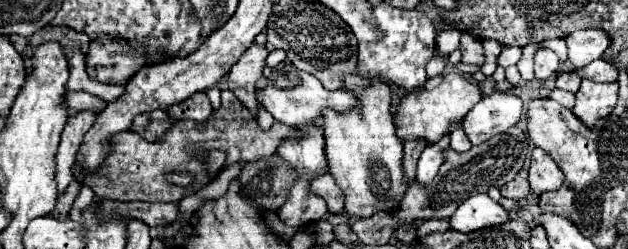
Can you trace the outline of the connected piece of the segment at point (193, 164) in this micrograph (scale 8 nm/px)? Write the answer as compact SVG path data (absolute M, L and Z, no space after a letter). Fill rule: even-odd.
M222 90L222 106L212 112L206 126L194 126L192 122L176 122L172 130L160 142L148 142L136 132L122 132L112 138L112 152L98 168L84 180L84 186L90 186L98 198L108 200L146 200L146 202L180 202L182 198L198 192L212 180L208 170L208 154L220 150L226 154L224 168L238 162L258 162L272 158L278 146L300 134L298 128L274 122L270 130L262 130L252 116L252 112L234 96L230 90ZM168 174L188 174L192 182L188 186L176 186L168 182Z

